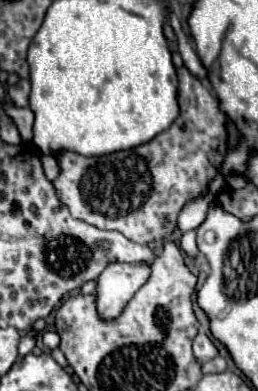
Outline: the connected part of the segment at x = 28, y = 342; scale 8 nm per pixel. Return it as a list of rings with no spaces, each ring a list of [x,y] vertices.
[[[26,332],[24,336],[22,336],[22,340],[20,340],[20,346],[18,346],[18,354],[19,358],[24,358],[28,352],[32,352],[32,348],[34,348],[34,342],[36,340],[36,332]]]

